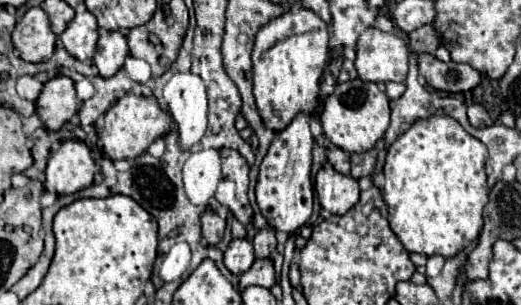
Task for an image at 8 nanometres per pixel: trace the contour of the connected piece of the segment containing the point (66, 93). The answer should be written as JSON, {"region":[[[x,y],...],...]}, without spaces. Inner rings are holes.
{"region":[[[54,77],[44,83],[44,89],[36,101],[36,113],[48,131],[58,131],[64,123],[78,113],[82,101],[74,91],[74,81],[68,77]]]}

